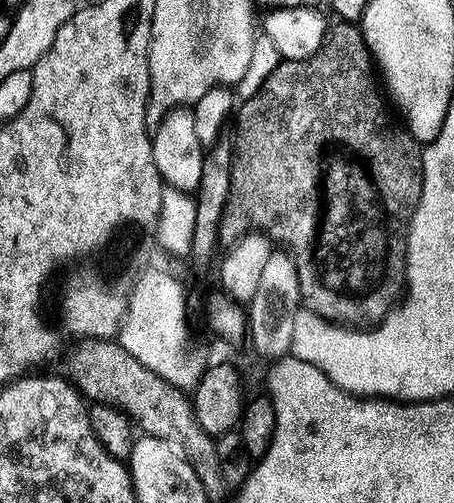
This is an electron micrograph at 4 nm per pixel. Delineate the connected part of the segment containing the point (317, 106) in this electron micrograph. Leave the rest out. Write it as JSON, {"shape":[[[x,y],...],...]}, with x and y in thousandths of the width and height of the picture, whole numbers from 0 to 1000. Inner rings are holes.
{"shape":[[[756,40],[742,42],[738,50],[725,58],[720,74],[689,109],[672,117],[639,117],[634,121],[619,119],[610,133],[595,143],[581,165],[575,167],[573,177],[564,183],[557,195],[542,197],[526,205],[524,217],[518,221],[515,239],[520,235],[520,268],[509,268],[507,280],[511,286],[511,330],[509,330],[509,378],[502,384],[500,406],[493,410],[491,429],[485,433],[485,443],[478,449],[478,471],[482,479],[498,483],[498,489],[513,487],[524,481],[529,473],[542,467],[566,461],[584,467],[601,483],[612,481],[630,489],[643,517],[652,525],[654,551],[665,553],[674,541],[681,539],[681,527],[674,521],[670,503],[678,499],[683,485],[681,467],[692,455],[692,414],[687,394],[696,394],[694,386],[694,352],[696,352],[696,298],[705,298],[705,282],[722,282],[722,274],[758,274],[758,282],[773,282],[793,298],[793,306],[811,306],[811,314],[819,314],[822,336],[828,336],[828,362],[837,362],[837,378],[855,384],[846,394],[846,402],[855,406],[855,417],[863,417],[870,400],[879,394],[892,394],[892,404],[914,406],[930,390],[930,358],[934,356],[934,336],[930,334],[930,298],[914,274],[899,264],[888,249],[863,245],[859,229],[846,221],[848,189],[835,187],[828,181],[828,155],[824,145],[824,117],[813,101],[811,89],[802,83],[802,64],[791,50]]]}

